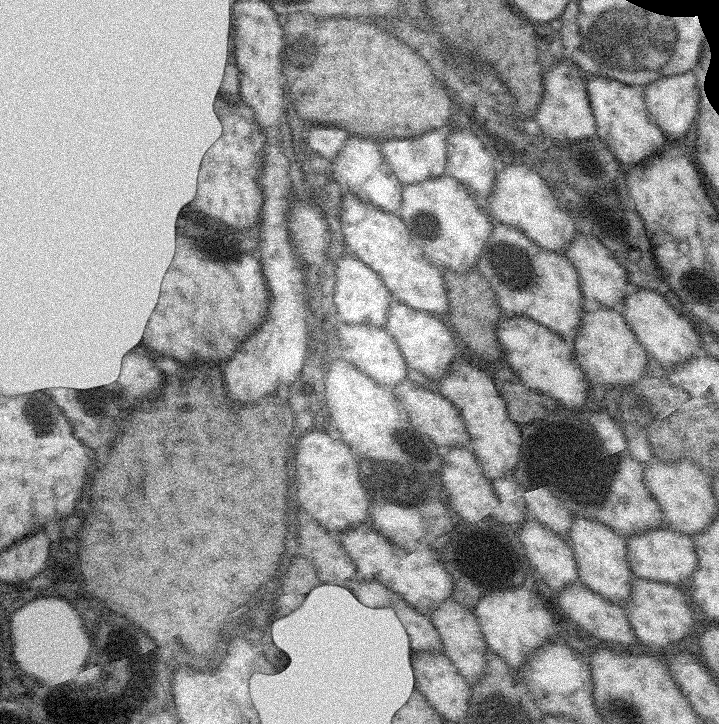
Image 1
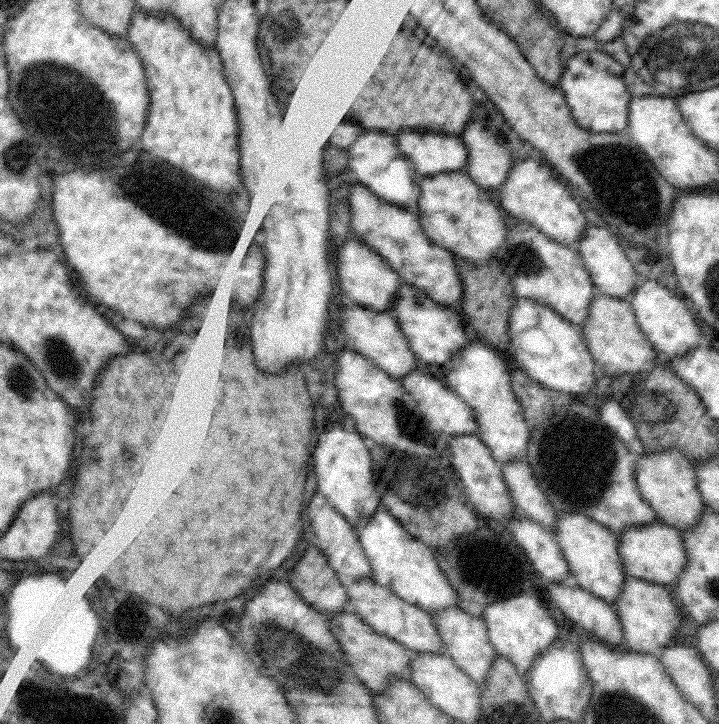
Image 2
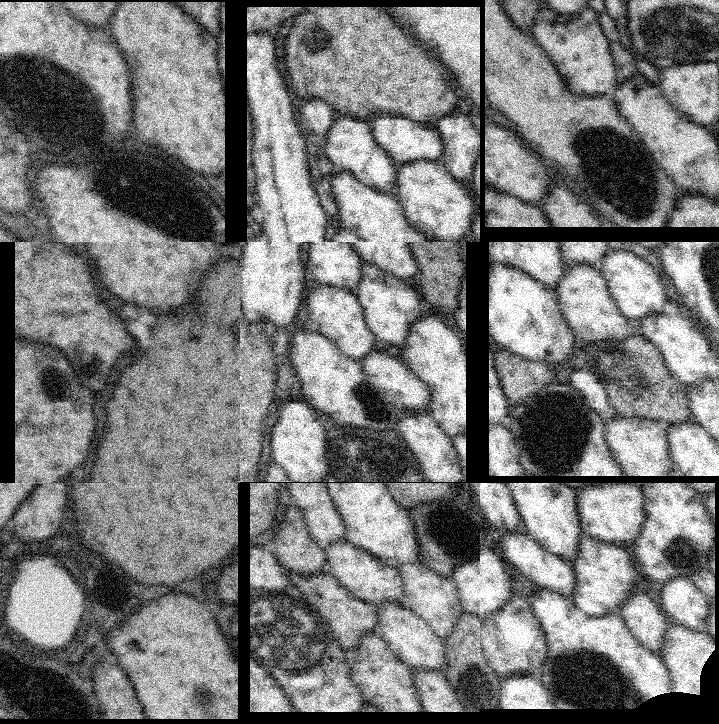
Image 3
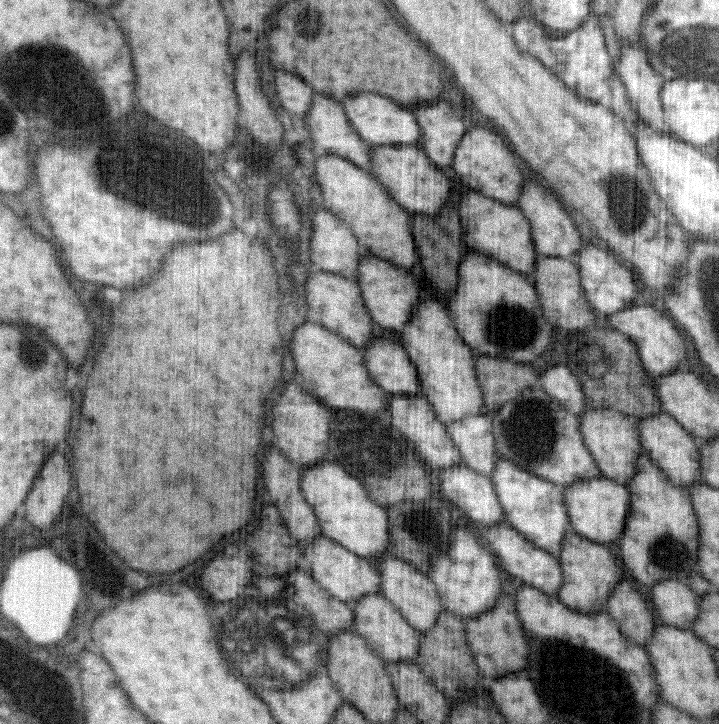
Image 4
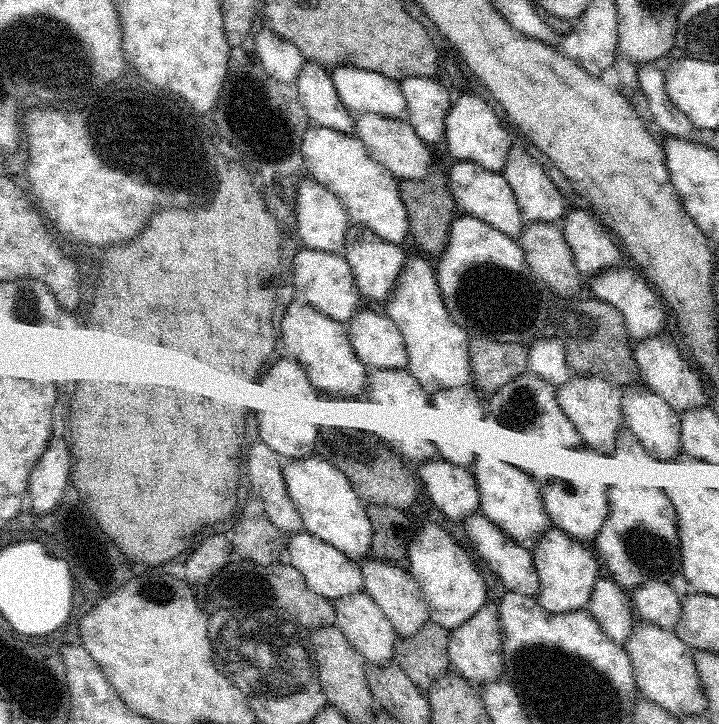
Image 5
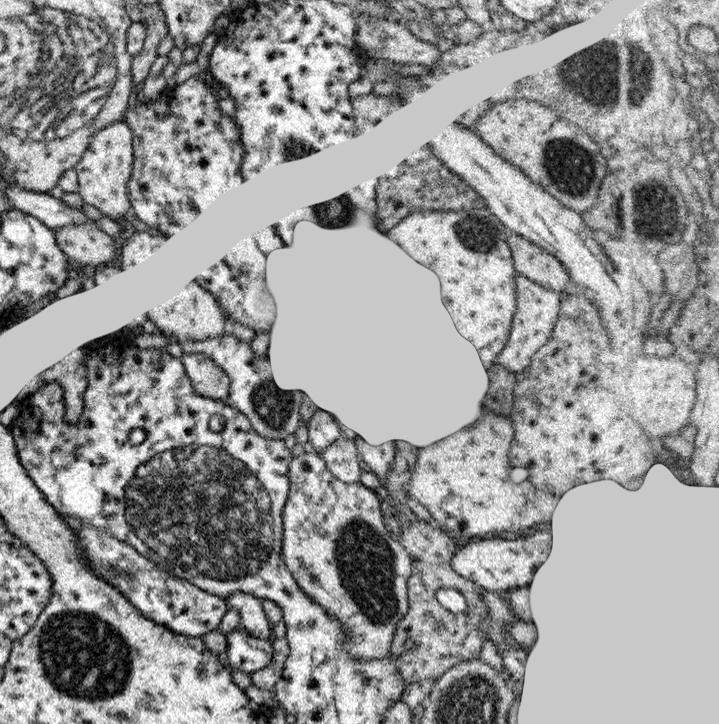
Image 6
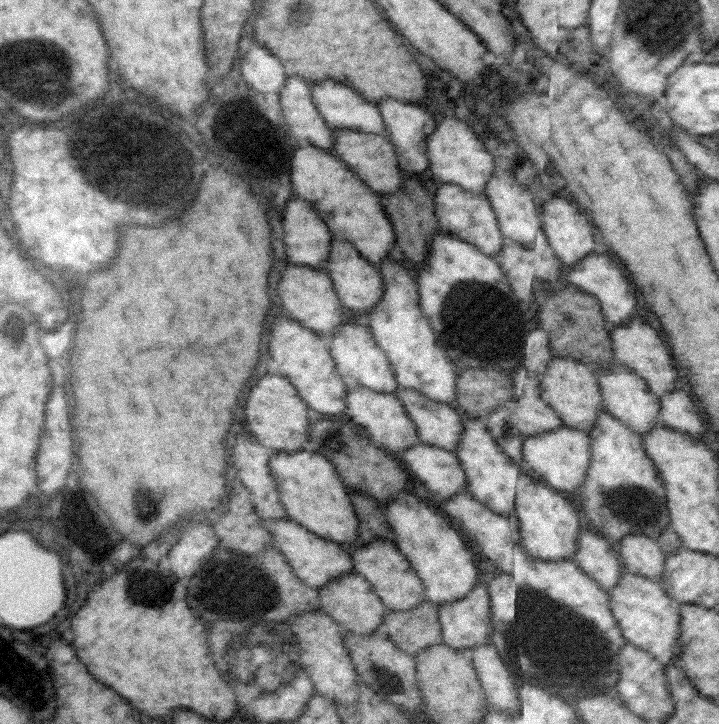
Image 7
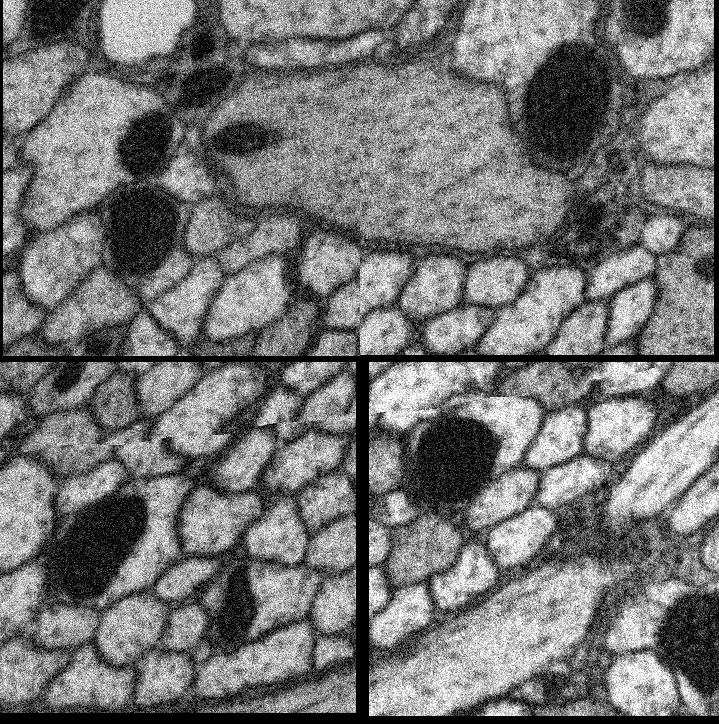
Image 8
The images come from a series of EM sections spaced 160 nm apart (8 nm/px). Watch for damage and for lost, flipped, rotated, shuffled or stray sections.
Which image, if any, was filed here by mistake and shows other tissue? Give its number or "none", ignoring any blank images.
6

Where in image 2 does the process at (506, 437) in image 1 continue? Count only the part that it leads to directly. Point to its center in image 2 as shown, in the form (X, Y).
(479, 376)

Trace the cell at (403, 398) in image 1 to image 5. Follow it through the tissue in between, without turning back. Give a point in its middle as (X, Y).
(374, 339)

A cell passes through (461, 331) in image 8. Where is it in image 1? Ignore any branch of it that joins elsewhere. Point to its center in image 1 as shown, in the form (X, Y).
(424, 341)

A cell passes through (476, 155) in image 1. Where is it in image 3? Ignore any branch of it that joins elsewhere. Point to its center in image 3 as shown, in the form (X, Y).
(461, 143)

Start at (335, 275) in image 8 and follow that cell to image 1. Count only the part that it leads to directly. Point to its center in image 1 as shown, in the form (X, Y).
(327, 478)

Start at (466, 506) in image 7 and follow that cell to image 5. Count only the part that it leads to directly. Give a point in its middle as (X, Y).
(514, 563)

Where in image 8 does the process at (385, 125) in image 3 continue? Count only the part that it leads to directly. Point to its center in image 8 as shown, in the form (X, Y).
(629, 310)

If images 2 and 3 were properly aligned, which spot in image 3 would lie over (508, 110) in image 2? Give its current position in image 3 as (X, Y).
(494, 85)

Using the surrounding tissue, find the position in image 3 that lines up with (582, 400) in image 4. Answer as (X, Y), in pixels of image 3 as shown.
(592, 393)

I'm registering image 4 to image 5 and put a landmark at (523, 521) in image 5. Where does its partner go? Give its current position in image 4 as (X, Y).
(526, 505)

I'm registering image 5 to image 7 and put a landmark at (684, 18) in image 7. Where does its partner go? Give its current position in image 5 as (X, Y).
(687, 15)

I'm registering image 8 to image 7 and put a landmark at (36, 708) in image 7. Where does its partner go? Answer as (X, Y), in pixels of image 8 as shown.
(7, 49)

